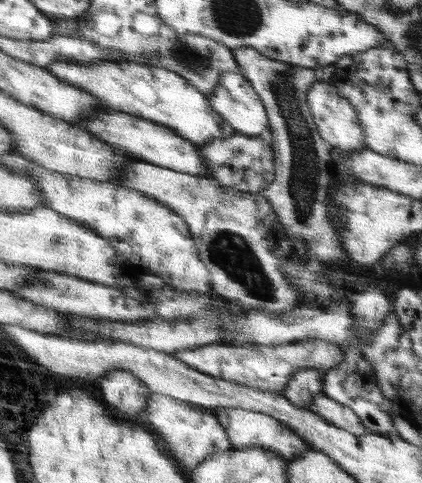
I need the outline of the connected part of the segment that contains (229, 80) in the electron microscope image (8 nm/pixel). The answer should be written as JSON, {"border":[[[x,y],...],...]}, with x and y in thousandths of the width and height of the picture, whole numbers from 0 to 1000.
{"border":[[[533,151],[512,186],[483,199],[559,275],[616,284],[640,269],[621,209],[571,151]]]}

